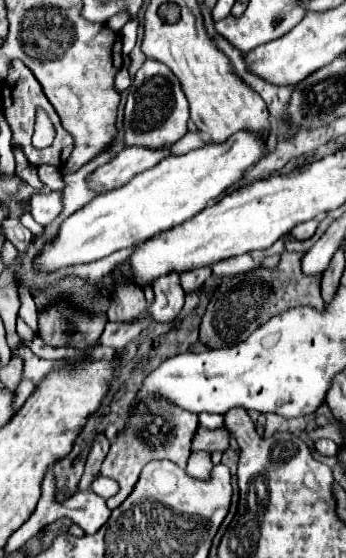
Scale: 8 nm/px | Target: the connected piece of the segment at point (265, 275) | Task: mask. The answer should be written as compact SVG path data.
M283 252L281 260L275 268L253 268L245 274L237 274L231 278L225 278L221 286L213 292L209 306L201 318L199 326L199 342L207 348L227 348L237 346L239 342L247 340L253 330L257 330L263 322L273 318L275 314L281 314L283 310L297 308L297 306L311 306L319 312L325 308L325 302L319 294L319 278L303 278L299 270L299 258L303 254L295 252Z

